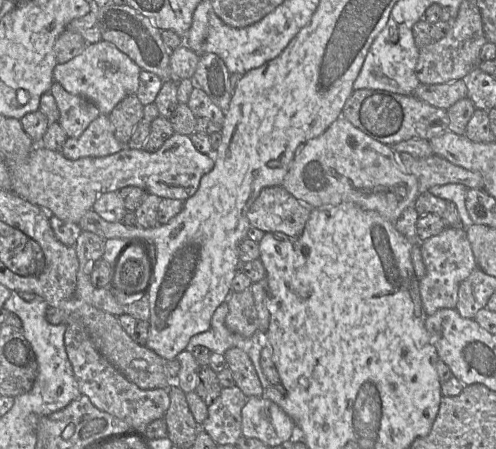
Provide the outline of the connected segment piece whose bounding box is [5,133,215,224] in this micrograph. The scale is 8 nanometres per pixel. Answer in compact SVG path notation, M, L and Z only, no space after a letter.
M174 133L156 152L124 147L105 157L65 158L61 152L36 145L23 163L6 162L12 179L13 193L35 204L50 216L78 224L83 215L92 209L99 196L136 186L160 198L186 201L193 196L201 178L215 163L197 151L190 136Z

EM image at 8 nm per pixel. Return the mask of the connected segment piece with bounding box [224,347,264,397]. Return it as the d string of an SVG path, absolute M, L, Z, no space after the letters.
M233 347L224 353L228 368L233 374L236 386L246 397L264 395L261 382L250 357L240 348Z

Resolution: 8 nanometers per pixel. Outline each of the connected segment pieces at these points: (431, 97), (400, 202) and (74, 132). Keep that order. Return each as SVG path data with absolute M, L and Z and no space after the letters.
M465 80L444 84L419 84L413 95L434 107L447 110L458 100L468 97L468 89Z
M343 116L335 120L321 135L297 147L281 186L312 209L331 208L351 202L363 209L379 213L392 223L396 222L406 208L413 206L420 193L417 178L405 172L392 147L369 137Z
M54 81L49 92L55 98L59 109L58 123L69 138L78 138L100 115L94 103L67 92L58 82Z

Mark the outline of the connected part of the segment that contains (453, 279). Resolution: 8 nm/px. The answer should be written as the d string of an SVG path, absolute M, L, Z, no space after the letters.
M446 227L438 235L420 242L426 273L419 280L419 291L422 305L427 315L432 315L443 308L455 309L461 282L478 267L466 229Z

